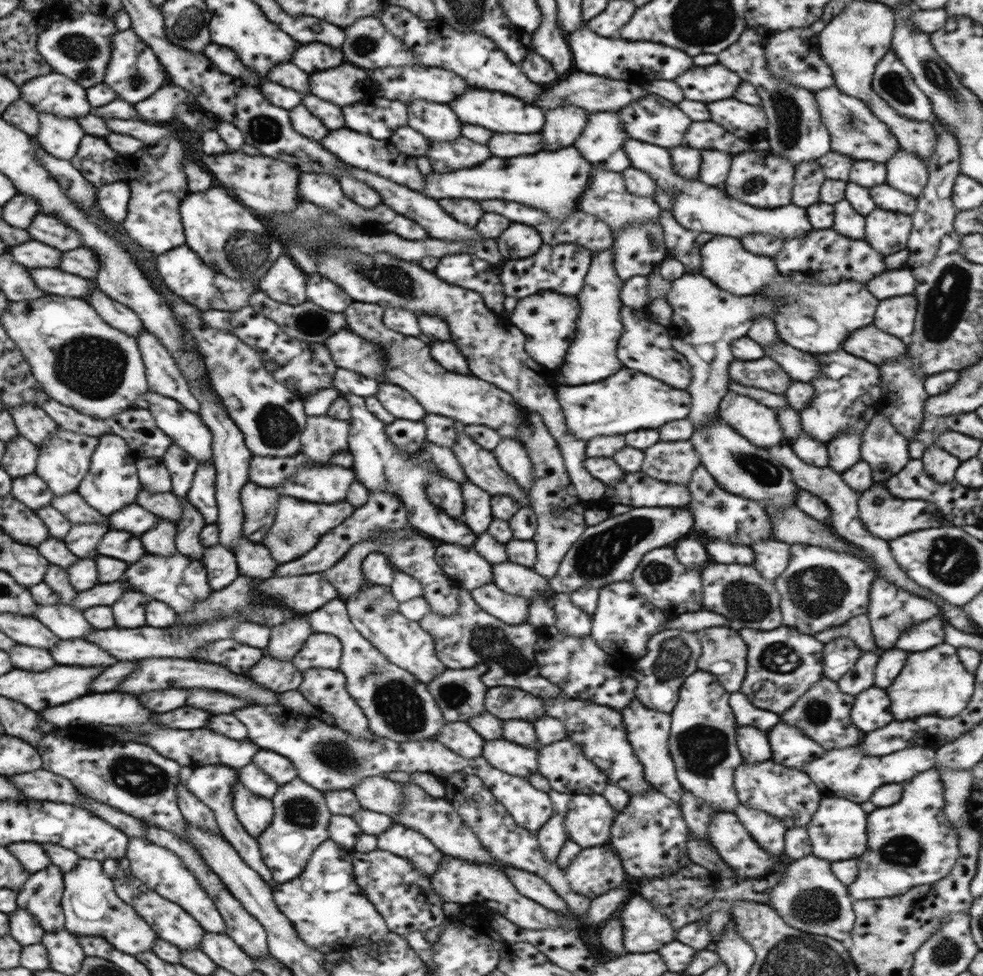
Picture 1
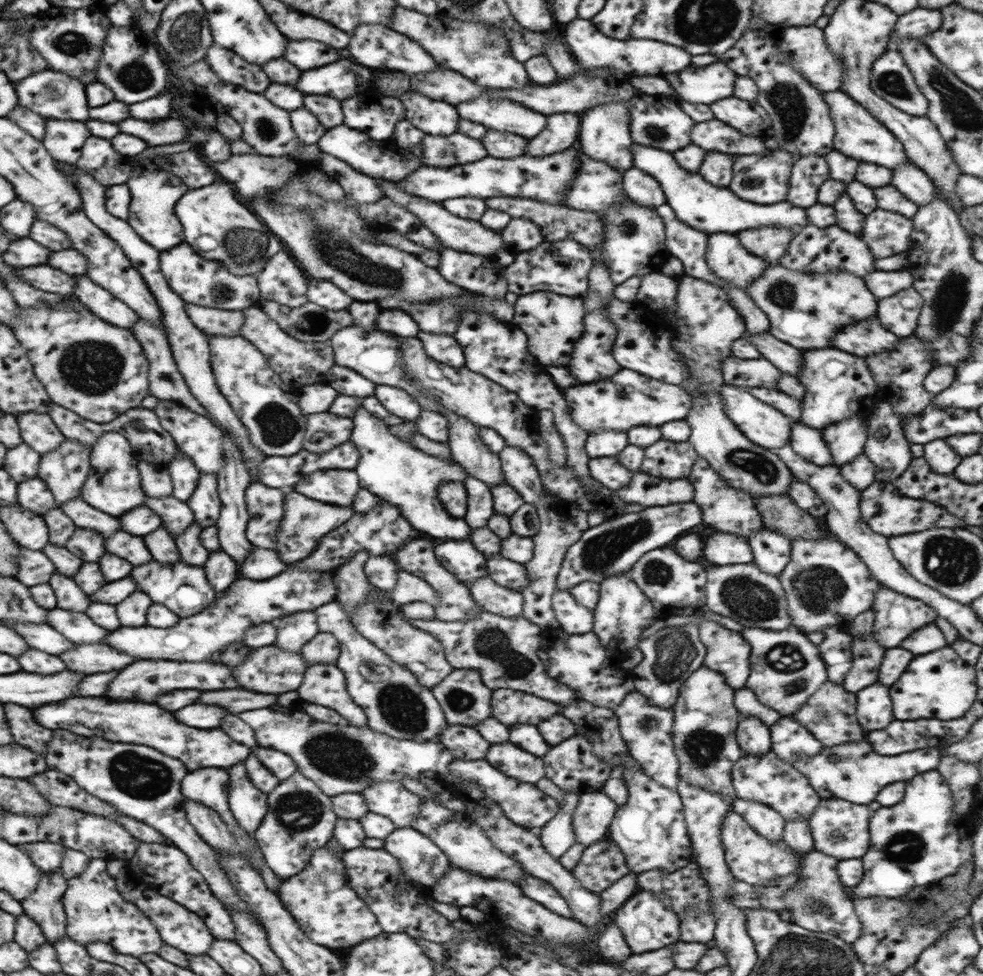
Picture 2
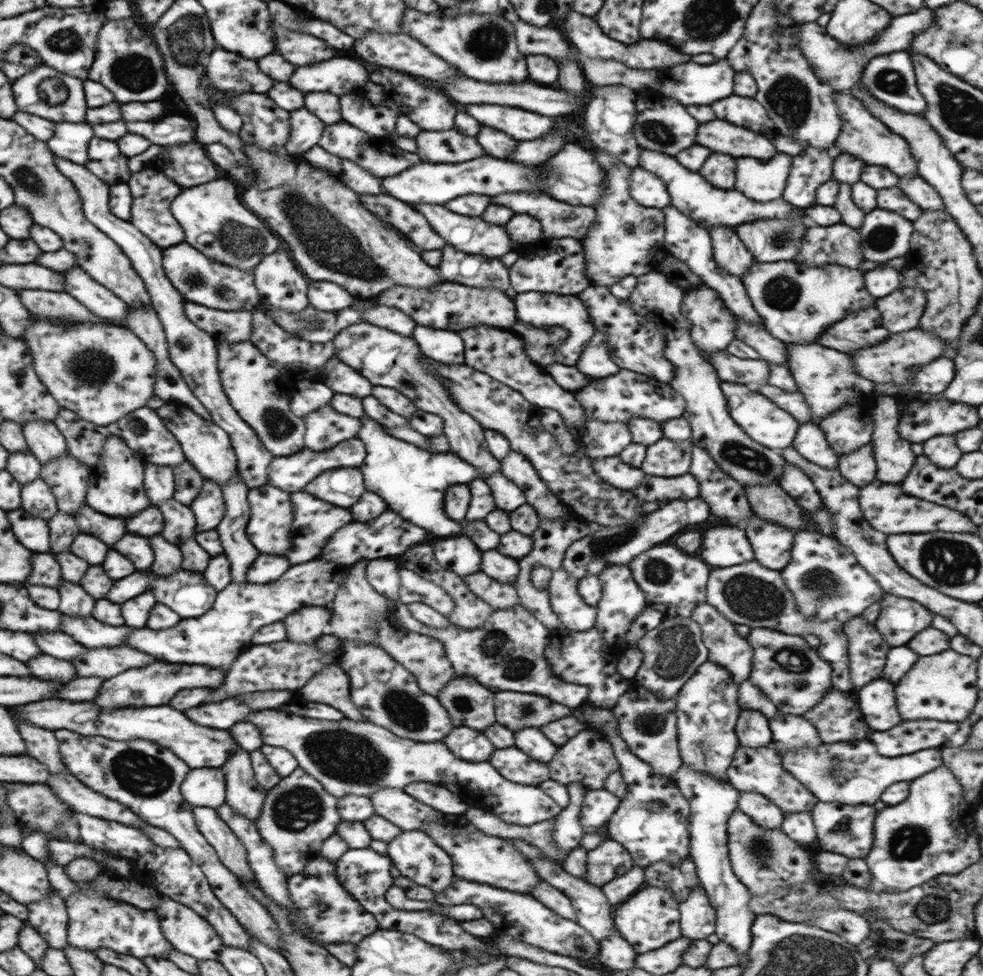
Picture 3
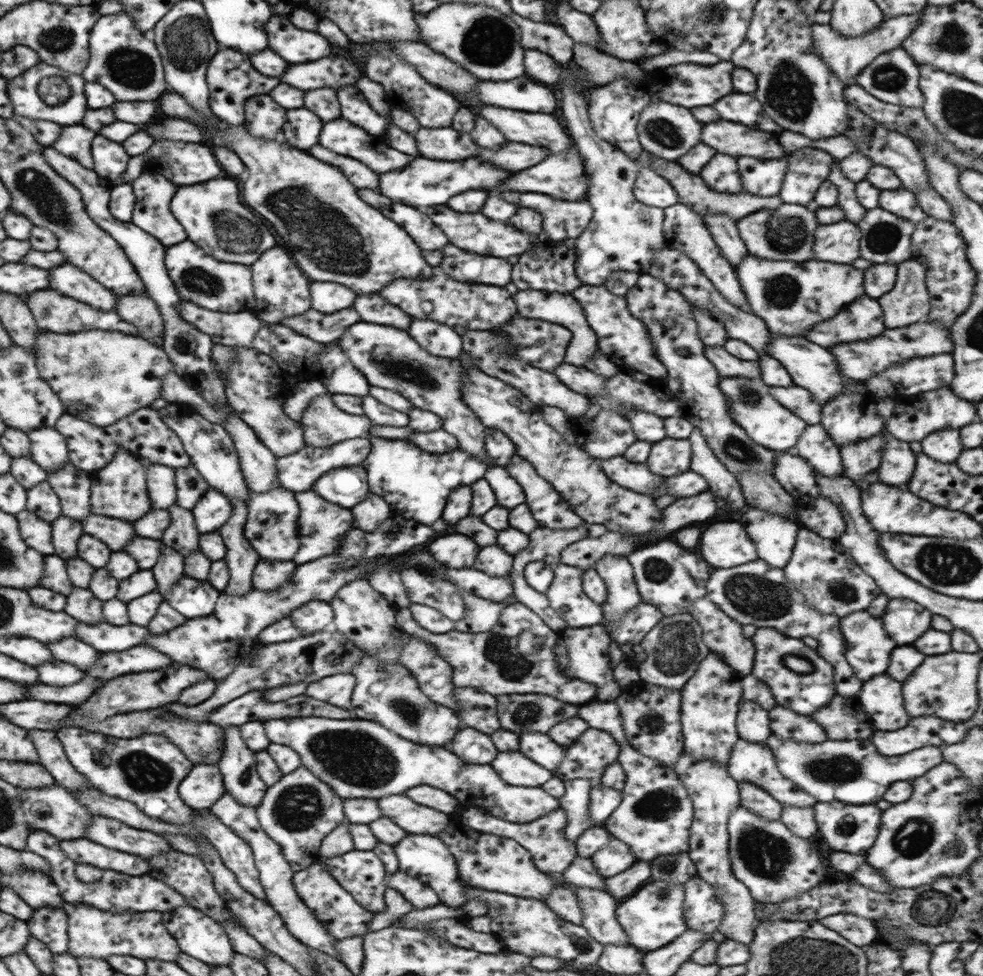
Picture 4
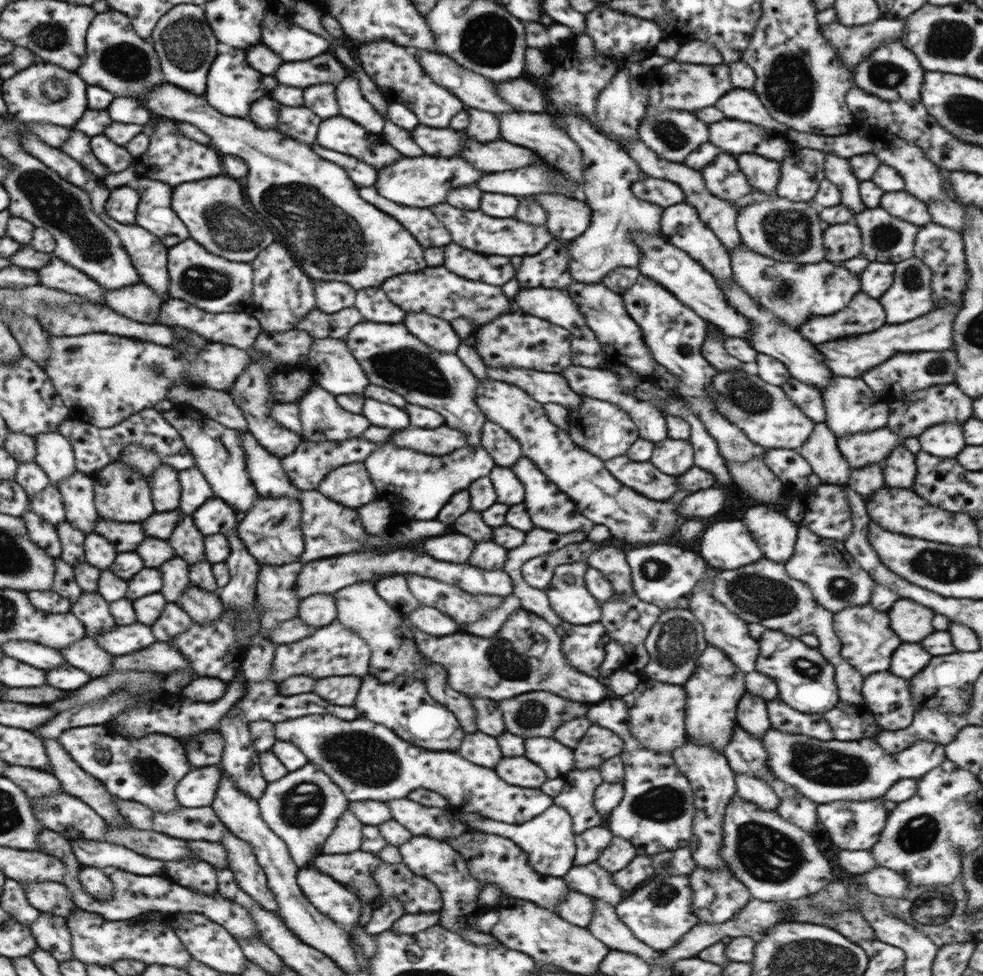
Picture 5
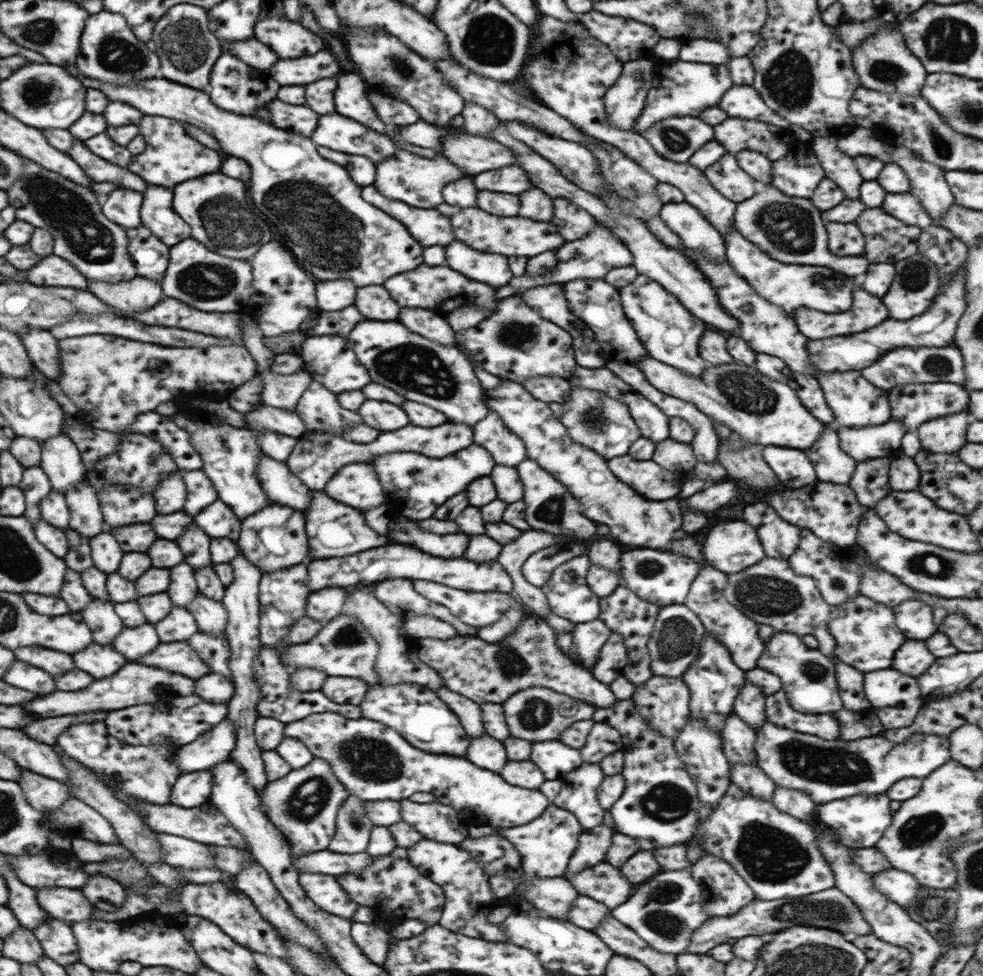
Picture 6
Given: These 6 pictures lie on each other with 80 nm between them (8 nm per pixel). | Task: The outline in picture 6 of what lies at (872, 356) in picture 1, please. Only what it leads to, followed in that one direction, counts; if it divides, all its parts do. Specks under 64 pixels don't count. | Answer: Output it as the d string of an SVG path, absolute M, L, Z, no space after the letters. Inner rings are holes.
M858 275L853 277L854 284L854 304L852 310L842 312L842 314L826 314L821 311L812 311L804 306L797 308L792 314L796 321L798 330L810 338L810 340L820 340L820 338L828 338L828 336L842 336L842 334L854 334L858 330L868 330L872 326L878 326L880 322L884 322L888 318L888 310L886 306L880 302L880 298L874 298L872 294L868 294L866 290L862 290L863 277Z

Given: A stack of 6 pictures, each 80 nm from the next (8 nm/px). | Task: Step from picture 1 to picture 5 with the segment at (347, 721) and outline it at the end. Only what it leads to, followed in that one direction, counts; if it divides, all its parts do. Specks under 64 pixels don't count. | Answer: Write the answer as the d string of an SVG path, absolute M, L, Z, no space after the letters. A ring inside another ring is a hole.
M329 676L318 679L313 691L336 706L353 706L360 685L359 676Z

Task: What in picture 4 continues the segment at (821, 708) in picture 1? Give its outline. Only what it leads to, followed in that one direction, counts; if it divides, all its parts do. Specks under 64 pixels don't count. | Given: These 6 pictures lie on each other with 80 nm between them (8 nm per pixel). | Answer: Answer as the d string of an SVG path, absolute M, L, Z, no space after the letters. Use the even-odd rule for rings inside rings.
M836 696L820 712L812 714L820 726L824 726L826 738L830 740L848 740L848 738L870 738L874 734L872 720L862 710L856 698Z

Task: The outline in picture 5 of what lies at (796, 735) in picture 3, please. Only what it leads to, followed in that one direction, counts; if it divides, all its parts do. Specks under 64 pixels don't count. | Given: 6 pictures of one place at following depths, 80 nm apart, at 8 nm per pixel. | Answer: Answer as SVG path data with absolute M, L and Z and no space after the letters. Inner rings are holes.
M776 698L769 700L766 704L771 728L788 734L809 736L816 740L829 741L834 739L832 728L828 726L828 722L820 714L798 712Z

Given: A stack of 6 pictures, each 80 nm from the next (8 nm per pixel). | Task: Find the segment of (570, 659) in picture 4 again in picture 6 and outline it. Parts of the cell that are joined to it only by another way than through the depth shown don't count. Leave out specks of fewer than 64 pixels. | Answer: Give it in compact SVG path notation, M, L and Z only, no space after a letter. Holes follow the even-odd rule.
M599 619L576 625L572 634L572 649L582 667L591 670L610 634L611 631Z

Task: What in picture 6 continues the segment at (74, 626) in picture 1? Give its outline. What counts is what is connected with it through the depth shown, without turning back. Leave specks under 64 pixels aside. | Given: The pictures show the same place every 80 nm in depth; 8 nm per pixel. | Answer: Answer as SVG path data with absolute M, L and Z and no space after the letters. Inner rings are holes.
M142 624L136 628L125 627L111 647L125 656L128 660L137 660L141 656L147 655L154 650L160 643L158 633L152 624Z

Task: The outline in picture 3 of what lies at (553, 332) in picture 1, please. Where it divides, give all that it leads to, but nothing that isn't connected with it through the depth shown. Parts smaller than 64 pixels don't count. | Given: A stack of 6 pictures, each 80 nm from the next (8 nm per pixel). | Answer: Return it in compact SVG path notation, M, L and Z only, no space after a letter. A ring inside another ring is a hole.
M531 291L518 294L516 300L513 301L518 321L524 324L531 324L534 328L560 326L564 330L567 330L567 337L556 349L555 362L564 364L564 366L575 366L579 354L584 350L584 347L595 333L595 327L591 322L591 316L585 304L578 296Z

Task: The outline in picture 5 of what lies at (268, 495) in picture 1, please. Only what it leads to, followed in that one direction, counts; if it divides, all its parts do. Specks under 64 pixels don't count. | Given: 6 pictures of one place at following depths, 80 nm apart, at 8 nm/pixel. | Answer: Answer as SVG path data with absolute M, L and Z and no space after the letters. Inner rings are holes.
M256 498L237 527L237 536L261 566L281 566L300 560L304 552L301 504L292 498Z

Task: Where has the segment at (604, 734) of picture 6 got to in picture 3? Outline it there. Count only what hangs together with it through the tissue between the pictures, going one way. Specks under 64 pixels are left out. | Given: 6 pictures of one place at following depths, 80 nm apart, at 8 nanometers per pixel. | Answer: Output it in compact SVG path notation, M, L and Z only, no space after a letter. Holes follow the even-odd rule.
M592 729L586 730L579 732L576 736L570 738L568 742L558 747L558 750L551 758L552 760L547 764L550 772L549 778L564 785L577 782L586 786L588 791L598 790L604 788L605 780L610 773L619 771L619 763L606 736L600 732L594 734Z

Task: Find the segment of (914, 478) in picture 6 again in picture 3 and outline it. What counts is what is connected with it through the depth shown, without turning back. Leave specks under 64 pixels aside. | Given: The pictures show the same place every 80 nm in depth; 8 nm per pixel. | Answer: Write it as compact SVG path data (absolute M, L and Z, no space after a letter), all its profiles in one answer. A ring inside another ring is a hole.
M884 394L874 396L870 413L874 428L872 440L869 443L872 445L873 457L877 464L875 478L884 483L900 485L910 472L917 456L912 452L911 442L902 438L898 432L897 426L900 413L898 413L896 401L893 396Z

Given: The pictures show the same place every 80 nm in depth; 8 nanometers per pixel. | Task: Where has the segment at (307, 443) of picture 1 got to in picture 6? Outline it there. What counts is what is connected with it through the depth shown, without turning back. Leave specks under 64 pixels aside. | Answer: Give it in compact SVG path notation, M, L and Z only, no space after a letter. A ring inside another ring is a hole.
M315 380L308 385L302 396L295 400L295 411L305 424L306 430L331 434L332 436L341 436L347 426L363 422L357 411L340 408L337 394Z

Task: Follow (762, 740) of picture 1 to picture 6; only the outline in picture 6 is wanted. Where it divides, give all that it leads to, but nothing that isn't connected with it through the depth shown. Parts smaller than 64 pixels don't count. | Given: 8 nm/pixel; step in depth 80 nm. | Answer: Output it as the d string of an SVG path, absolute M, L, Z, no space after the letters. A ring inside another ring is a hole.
M745 681L736 697L733 712L750 728L758 728L767 721L765 713L765 694L759 686Z

